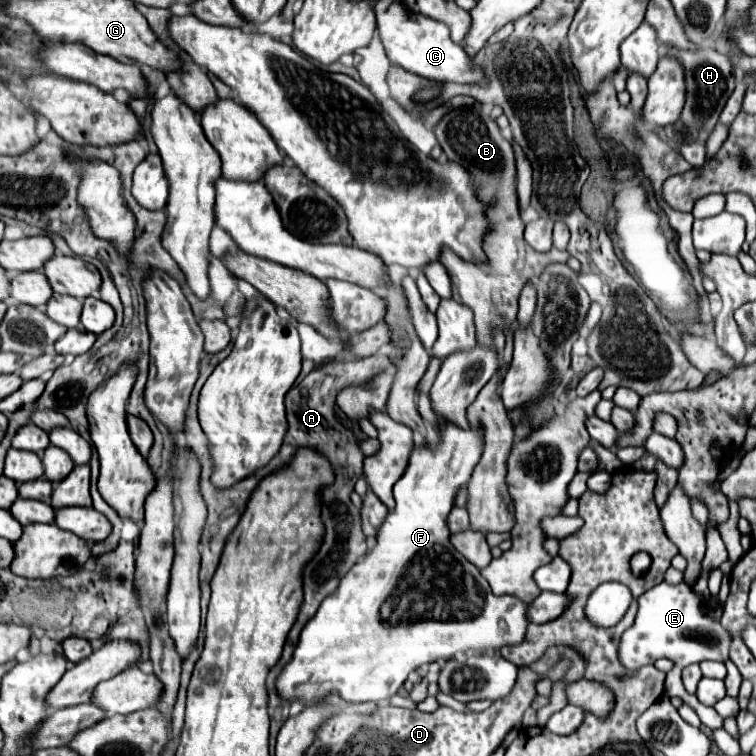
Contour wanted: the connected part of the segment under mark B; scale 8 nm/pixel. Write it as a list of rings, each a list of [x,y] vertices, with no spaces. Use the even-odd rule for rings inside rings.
[[[464,105],[458,109],[450,109],[434,129],[438,145],[442,147],[448,161],[460,163],[470,173],[472,187],[476,197],[484,203],[484,215],[488,219],[488,231],[482,239],[482,249],[486,253],[486,261],[462,261],[462,257],[454,255],[452,249],[442,249],[438,261],[448,269],[452,281],[452,297],[470,307],[474,313],[476,337],[480,345],[492,345],[490,329],[512,325],[516,321],[518,311],[518,295],[528,279],[536,277],[552,263],[564,263],[568,253],[552,249],[550,253],[536,253],[526,245],[522,233],[524,223],[520,219],[518,195],[516,195],[516,163],[510,141],[506,141],[500,133],[496,121],[482,109],[482,105]]]

